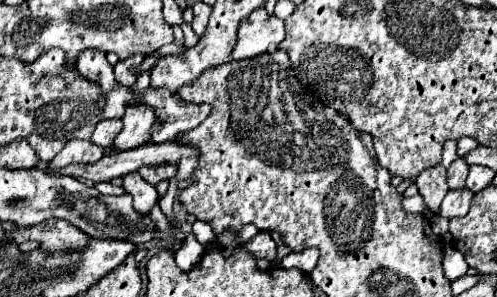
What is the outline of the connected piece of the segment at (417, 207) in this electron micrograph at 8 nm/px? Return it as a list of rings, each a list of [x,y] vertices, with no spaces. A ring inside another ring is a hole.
[[[416,194],[416,196],[412,196],[412,198],[404,198],[404,200],[402,200],[402,206],[404,206],[406,212],[414,212],[414,214],[422,214],[422,212],[428,212],[428,210],[430,210],[430,208],[424,204],[424,200],[422,200],[420,194]]]

